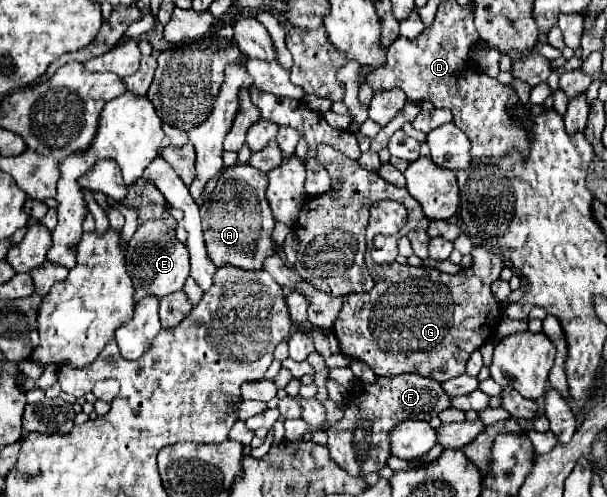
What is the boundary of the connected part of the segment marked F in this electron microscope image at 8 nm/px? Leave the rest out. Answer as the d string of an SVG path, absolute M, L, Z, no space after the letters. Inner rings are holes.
M401 373L397 377L377 377L373 385L357 383L345 403L345 415L339 423L329 427L329 453L349 475L365 477L387 465L389 453L389 429L395 429L399 421L431 421L443 409L449 409L451 397L445 395L443 385L431 377L413 373Z

